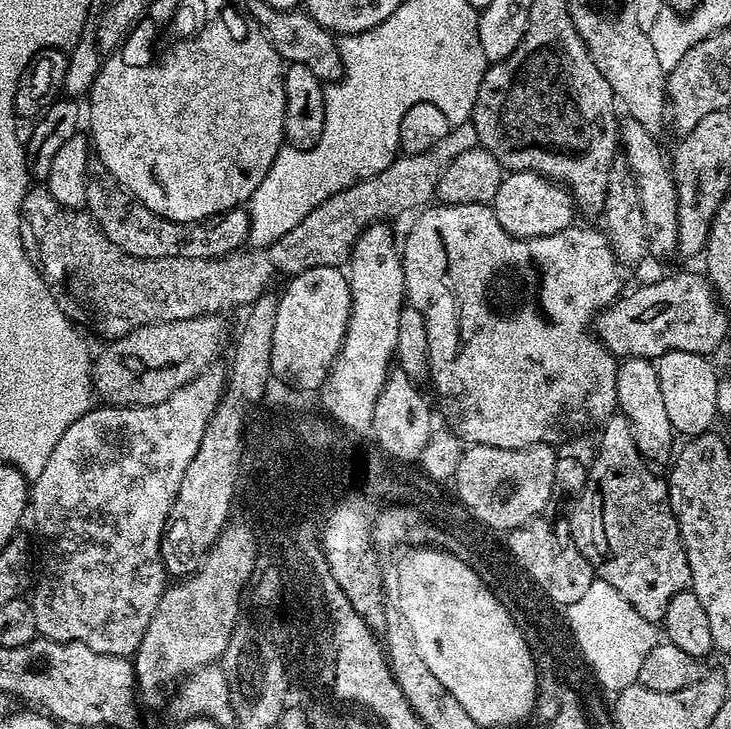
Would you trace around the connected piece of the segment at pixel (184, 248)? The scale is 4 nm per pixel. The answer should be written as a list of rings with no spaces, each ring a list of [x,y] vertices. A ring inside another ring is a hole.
[[[99,158],[88,161],[88,181],[86,182],[86,211],[92,221],[126,254],[142,258],[170,258],[177,256],[183,260],[219,260],[239,252],[248,244],[250,218],[243,207],[221,212],[219,216],[209,216],[206,220],[195,220],[189,224],[176,224],[162,218],[150,210],[141,200],[135,200],[122,185],[106,170]]]

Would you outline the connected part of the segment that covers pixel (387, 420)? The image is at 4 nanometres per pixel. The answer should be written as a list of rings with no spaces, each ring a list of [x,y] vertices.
[[[399,370],[389,371],[388,381],[378,394],[378,402],[374,402],[374,418],[370,429],[375,447],[380,448],[385,456],[393,461],[419,461],[426,442],[432,436],[432,412],[419,392],[417,381],[410,379],[406,373]]]

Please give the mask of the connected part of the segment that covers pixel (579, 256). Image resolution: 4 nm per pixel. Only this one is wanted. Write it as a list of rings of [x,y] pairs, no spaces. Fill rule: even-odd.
[[[437,203],[436,208],[428,206],[419,213],[420,216],[412,224],[412,229],[408,232],[408,237],[402,240],[402,252],[404,262],[404,290],[406,300],[409,305],[417,308],[425,319],[426,335],[429,338],[429,372],[430,384],[433,389],[439,384],[454,384],[452,382],[452,364],[460,362],[460,368],[472,360],[472,356],[464,354],[454,354],[456,348],[456,336],[476,336],[476,340],[484,340],[488,336],[488,392],[484,396],[492,396],[487,400],[487,404],[480,404],[484,412],[476,412],[478,418],[464,418],[464,396],[456,396],[452,392],[452,404],[448,404],[448,396],[442,394],[442,390],[434,390],[438,397],[439,403],[443,405],[446,416],[445,422],[447,427],[459,438],[465,445],[485,444],[486,446],[498,446],[499,448],[528,448],[531,444],[551,444],[560,446],[563,440],[571,438],[575,432],[580,432],[583,428],[595,429],[603,425],[609,416],[617,411],[616,406],[616,370],[618,367],[617,357],[613,356],[604,346],[604,341],[594,335],[590,325],[595,321],[596,313],[603,312],[613,304],[621,295],[620,289],[620,271],[621,265],[618,263],[616,256],[612,253],[612,242],[599,227],[596,228],[579,228],[573,226],[562,230],[558,234],[550,234],[542,238],[514,238],[502,230],[498,218],[493,214],[491,207],[487,204],[441,204]],[[450,280],[454,280],[454,286],[457,286],[456,292],[460,292],[460,304],[464,304],[464,324],[478,324],[480,332],[478,334],[456,334],[456,320],[454,320],[454,306],[450,300]]]

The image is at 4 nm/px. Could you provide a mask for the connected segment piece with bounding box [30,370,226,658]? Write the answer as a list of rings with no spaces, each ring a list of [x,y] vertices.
[[[214,371],[200,372],[188,384],[174,390],[172,396],[160,404],[140,407],[93,407],[86,414],[82,414],[82,418],[78,418],[78,422],[74,422],[74,426],[70,426],[70,430],[62,434],[62,438],[58,438],[58,446],[54,446],[54,454],[50,454],[50,462],[46,462],[42,474],[38,474],[38,478],[30,484],[30,520],[32,516],[33,522],[36,523],[36,532],[40,535],[41,552],[40,577],[38,575],[35,577],[36,593],[31,593],[30,603],[36,631],[43,639],[60,640],[64,644],[71,640],[85,643],[99,655],[135,657],[136,651],[140,649],[142,634],[146,634],[146,626],[150,626],[150,618],[154,618],[154,610],[166,587],[164,564],[160,561],[160,543],[164,537],[164,528],[168,524],[172,503],[180,489],[182,474],[186,474],[186,466],[190,466],[194,454],[198,454],[202,434],[206,434],[206,426],[218,406],[220,395],[224,392],[225,373]]]

